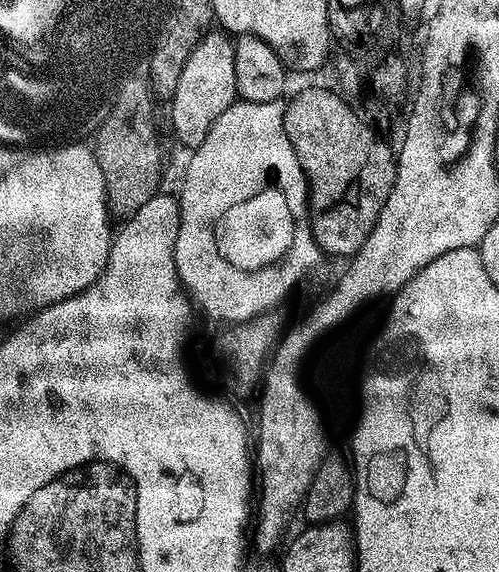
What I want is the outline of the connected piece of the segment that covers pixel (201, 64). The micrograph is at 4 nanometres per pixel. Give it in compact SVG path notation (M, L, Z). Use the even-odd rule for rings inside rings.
M214 29L203 35L201 41L192 49L180 81L170 99L170 127L174 135L187 149L200 146L208 137L208 129L216 125L216 117L224 113L239 98L236 85L236 53L234 39L221 30Z

